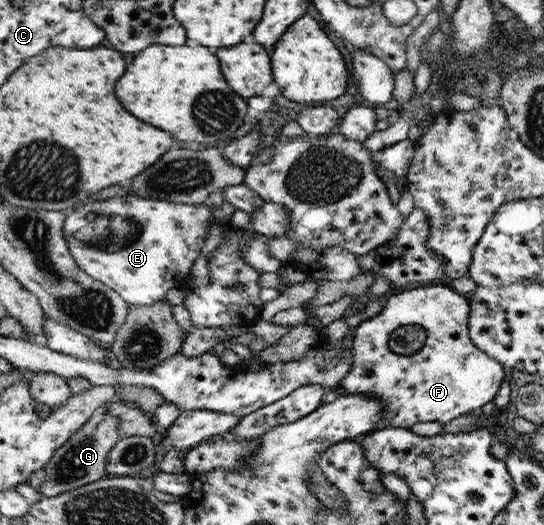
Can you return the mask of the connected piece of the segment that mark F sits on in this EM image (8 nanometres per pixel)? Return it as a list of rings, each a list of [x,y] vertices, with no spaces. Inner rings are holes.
[[[447,282],[392,292],[383,304],[382,311],[376,317],[363,321],[355,327],[351,337],[352,369],[344,379],[341,379],[338,390],[345,395],[380,397],[380,403],[384,403],[386,409],[384,421],[387,421],[387,425],[391,425],[391,428],[403,427],[408,430],[418,423],[445,424],[451,419],[460,418],[463,414],[481,409],[483,405],[496,398],[501,383],[506,380],[505,369],[501,363],[488,357],[473,344],[468,329],[471,303],[466,295],[453,290]],[[408,325],[419,325],[428,333],[426,345],[415,355],[397,355],[389,348],[390,335]]]

